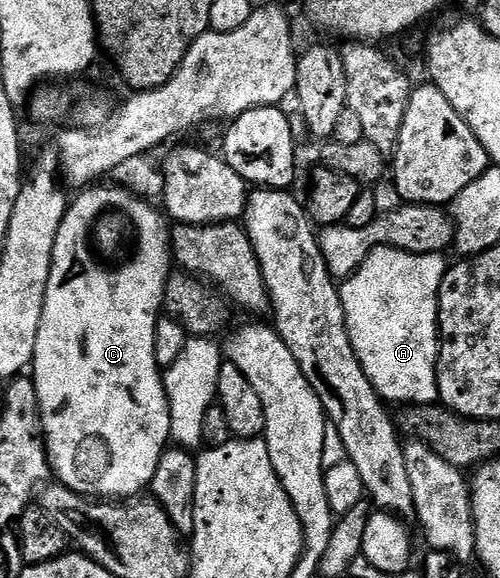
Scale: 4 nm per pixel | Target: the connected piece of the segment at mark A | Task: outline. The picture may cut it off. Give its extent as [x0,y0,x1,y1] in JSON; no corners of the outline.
[339,247,448,405]

